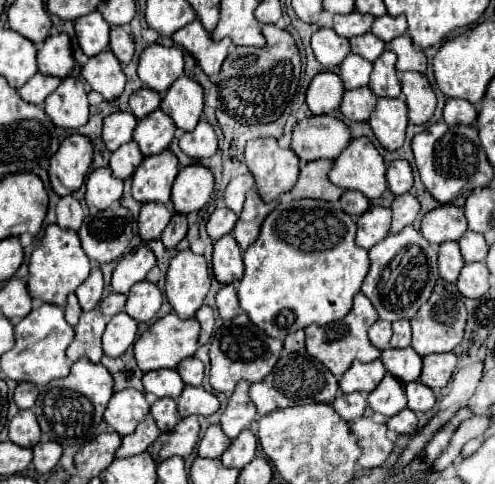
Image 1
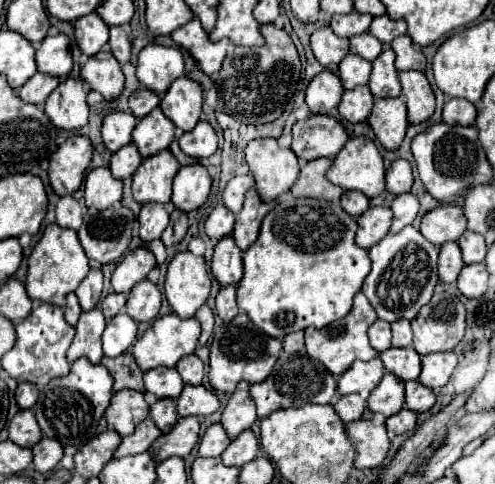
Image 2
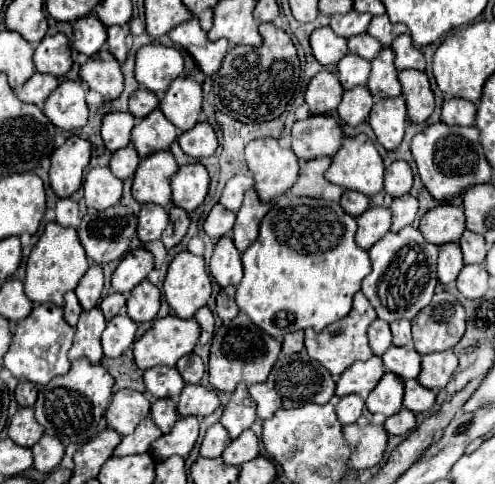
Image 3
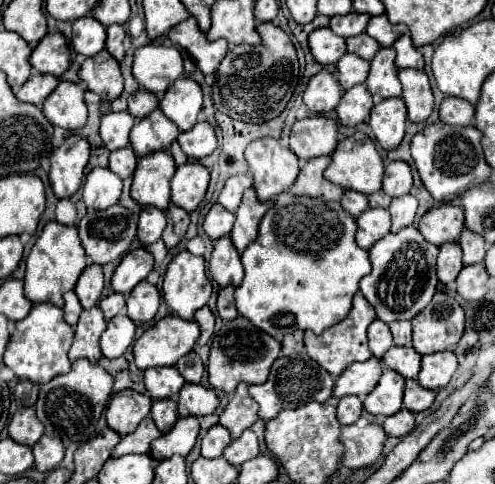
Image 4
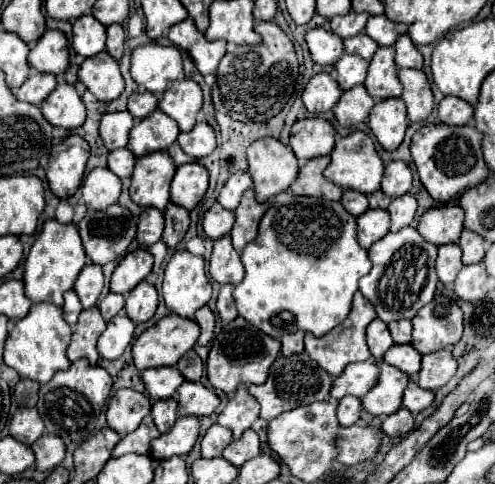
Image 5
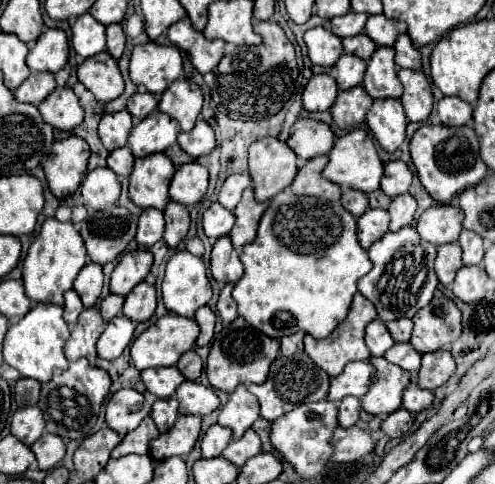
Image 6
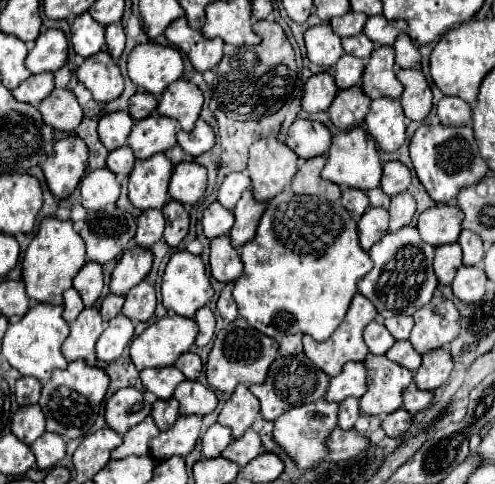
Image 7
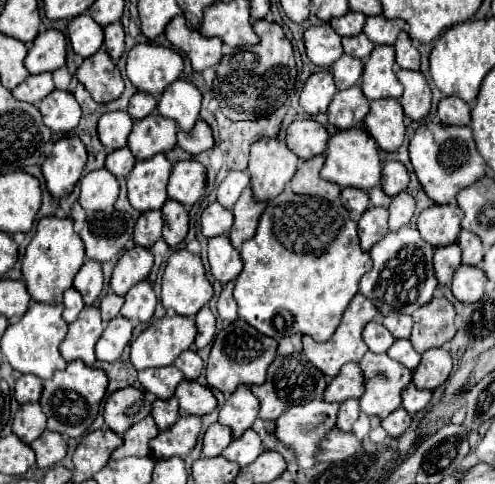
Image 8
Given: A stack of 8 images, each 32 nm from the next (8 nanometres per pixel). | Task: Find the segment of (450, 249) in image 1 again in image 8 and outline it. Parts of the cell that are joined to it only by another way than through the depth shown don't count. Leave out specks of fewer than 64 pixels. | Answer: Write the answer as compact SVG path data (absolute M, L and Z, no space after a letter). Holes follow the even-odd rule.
M448 244L440 246L434 252L434 270L440 286L446 286L452 282L452 276L456 268L460 266L460 246L458 244Z

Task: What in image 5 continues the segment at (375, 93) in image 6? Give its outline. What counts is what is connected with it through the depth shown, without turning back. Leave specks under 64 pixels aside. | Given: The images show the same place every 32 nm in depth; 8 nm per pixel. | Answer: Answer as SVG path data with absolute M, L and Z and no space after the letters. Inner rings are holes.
M392 46L390 48L378 48L374 58L370 60L368 76L366 76L366 82L364 82L370 96L376 98L376 100L400 96L402 84L400 84L396 72L398 70L396 70L396 64L394 64Z

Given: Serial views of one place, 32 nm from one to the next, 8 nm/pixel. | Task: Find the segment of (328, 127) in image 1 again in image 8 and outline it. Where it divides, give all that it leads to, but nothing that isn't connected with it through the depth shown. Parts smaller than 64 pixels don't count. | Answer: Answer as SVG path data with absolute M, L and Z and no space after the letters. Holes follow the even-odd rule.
M294 120L288 126L288 134L286 134L288 148L300 160L308 160L316 154L324 154L328 148L328 140L330 140L328 130L316 120Z

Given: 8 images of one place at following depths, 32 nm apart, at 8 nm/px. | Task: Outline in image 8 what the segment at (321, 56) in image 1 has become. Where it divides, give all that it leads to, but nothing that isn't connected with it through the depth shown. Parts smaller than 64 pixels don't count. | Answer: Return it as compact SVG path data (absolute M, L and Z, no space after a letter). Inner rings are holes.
M330 24L310 26L304 32L304 44L306 44L306 54L310 62L322 68L332 66L344 54L340 36L330 28Z

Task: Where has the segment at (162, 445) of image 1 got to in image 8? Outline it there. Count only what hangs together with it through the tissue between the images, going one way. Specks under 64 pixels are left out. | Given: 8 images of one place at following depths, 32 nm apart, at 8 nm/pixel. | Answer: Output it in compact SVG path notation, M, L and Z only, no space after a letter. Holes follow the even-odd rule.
M180 416L178 422L160 432L156 438L150 442L152 456L156 460L160 458L170 458L170 456L180 456L184 458L198 442L200 436L200 418L198 416Z

